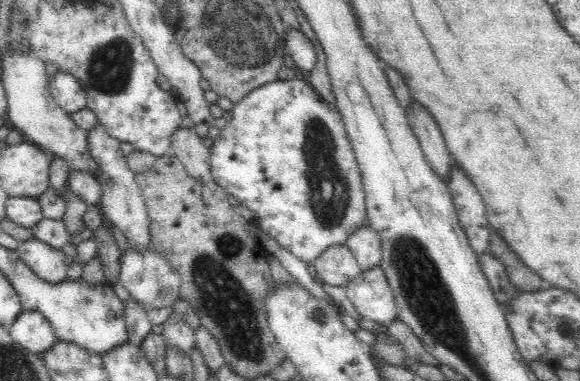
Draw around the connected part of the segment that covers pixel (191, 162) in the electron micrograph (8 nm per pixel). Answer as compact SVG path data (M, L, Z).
M176 127L170 135L170 149L167 152L184 165L190 177L202 182L212 182L210 175L209 146L191 128Z

